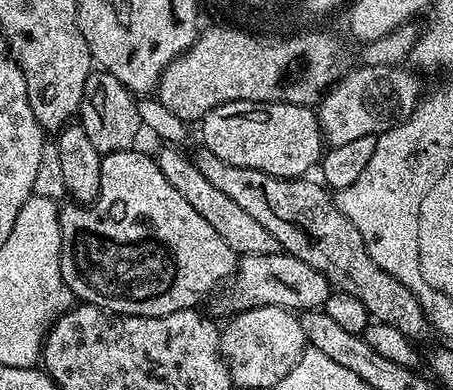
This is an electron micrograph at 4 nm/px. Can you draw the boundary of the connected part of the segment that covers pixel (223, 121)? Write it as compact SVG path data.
M233 101L212 107L200 122L202 128L201 144L212 155L224 159L224 163L236 167L252 167L268 175L280 178L305 176L313 166L319 164L324 152L324 142L318 125L317 114L313 108L298 104L285 104L282 101Z

